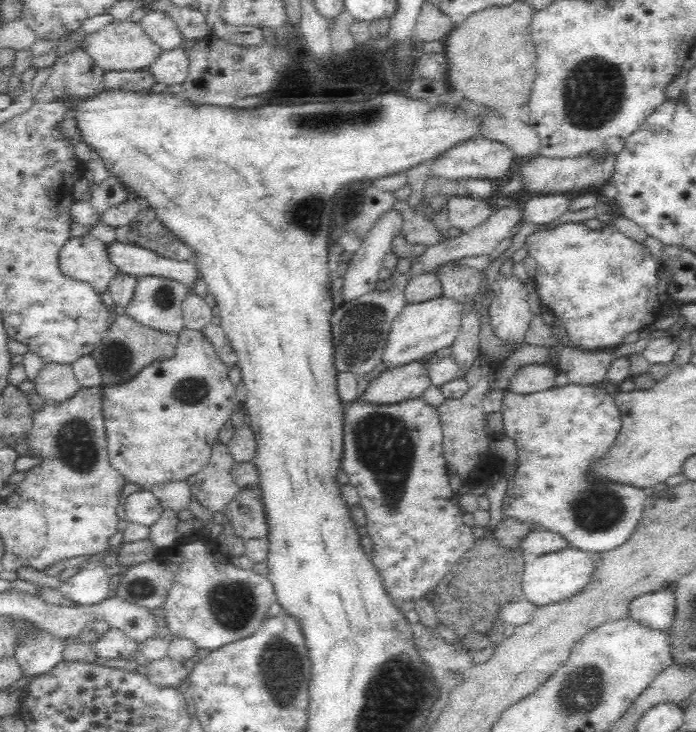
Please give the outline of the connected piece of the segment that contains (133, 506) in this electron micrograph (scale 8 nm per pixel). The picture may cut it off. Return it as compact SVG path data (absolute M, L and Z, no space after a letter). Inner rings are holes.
M142 488L126 496L122 503L128 522L150 527L160 520L162 513L166 510L151 489Z

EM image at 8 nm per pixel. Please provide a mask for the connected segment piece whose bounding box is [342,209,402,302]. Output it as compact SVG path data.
M392 209L372 228L359 249L348 262L343 277L342 300L350 302L375 290L385 254L391 248L392 238L400 231L400 215Z

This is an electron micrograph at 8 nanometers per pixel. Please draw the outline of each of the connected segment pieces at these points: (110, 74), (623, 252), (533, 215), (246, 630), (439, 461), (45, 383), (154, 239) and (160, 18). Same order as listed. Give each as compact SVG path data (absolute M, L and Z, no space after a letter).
M148 69L105 71L101 88L104 93L124 92L144 95L152 85Z
M606 221L601 228L589 228L582 222L564 222L555 226L555 228L538 230L527 236L526 245L529 251L529 257L536 259L537 268L535 279L537 282L537 291L545 306L552 310L561 318L561 324L566 328L567 336L565 342L572 344L577 349L583 351L606 350L609 347L620 346L624 342L624 338L630 332L647 328L647 325L654 322L661 314L662 303L658 300L658 275L660 275L659 264L654 260L654 256L646 247L646 244L632 240L628 235L618 232L612 222Z
M563 193L530 195L521 208L522 222L547 224L562 216L568 206L568 198Z
M194 532L190 535L177 535L168 546L157 551L158 560L172 565L172 582L164 590L165 596L158 609L164 613L166 635L192 642L198 650L207 652L224 647L226 644L247 638L262 627L264 618L277 598L274 583L266 575L258 574L253 569L239 568L232 562L232 557L219 551L218 541L211 535Z
M421 397L390 406L369 406L368 404L361 404L358 400L353 401L353 404L346 408L342 416L342 450L339 466L348 474L349 483L356 488L359 494L359 505L364 509L366 516L366 524L364 525L367 530L366 536L369 536L373 542L368 558L370 563L372 563L372 568L376 569L377 576L380 577L380 588L384 592L385 597L393 603L396 609L402 608L404 604L410 602L415 604L418 600L424 599L428 590L433 590L444 574L452 568L454 562L474 544L476 539L472 535L472 527L462 521L463 512L458 504L459 494L454 495L455 492L448 482L450 476L444 460L442 429L440 429L437 411L434 407L426 404Z
M50 362L42 366L33 380L35 390L44 400L66 400L81 386L76 380L72 364Z
M151 207L142 209L126 226L115 230L118 242L141 246L174 259L194 258L193 248L184 244L158 217Z
M149 11L141 18L140 23L164 51L178 48L185 42L184 33L178 28L176 21L166 13Z

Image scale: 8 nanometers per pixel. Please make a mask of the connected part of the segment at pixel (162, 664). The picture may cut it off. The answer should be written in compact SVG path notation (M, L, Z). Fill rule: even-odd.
M167 656L159 660L146 663L146 676L144 682L156 689L178 690L182 681L188 679L187 671L182 663L175 662Z

